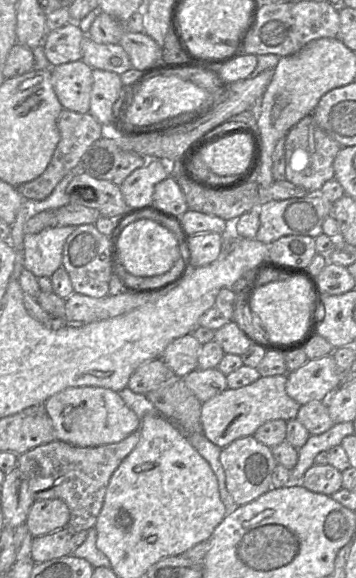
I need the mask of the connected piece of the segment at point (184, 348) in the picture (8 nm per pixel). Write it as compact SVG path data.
M187 334L173 340L164 350L161 360L183 379L190 372L198 368L198 357L201 343L193 336Z

